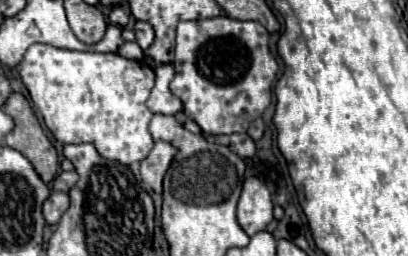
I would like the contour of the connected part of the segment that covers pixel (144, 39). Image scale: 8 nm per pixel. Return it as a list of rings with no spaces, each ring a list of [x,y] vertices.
[[[136,22],[134,24],[134,36],[136,36],[136,44],[142,50],[146,50],[154,42],[154,30],[148,22]]]

